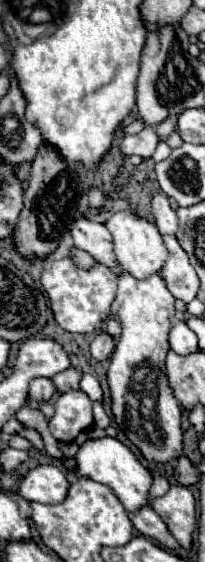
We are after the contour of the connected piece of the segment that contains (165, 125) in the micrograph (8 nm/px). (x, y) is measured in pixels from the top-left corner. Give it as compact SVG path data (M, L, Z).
M168 116L162 124L156 126L160 140L166 140L166 136L168 136L172 130L176 130L176 120L178 120L178 116Z

